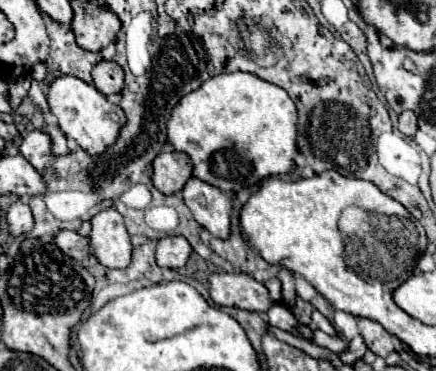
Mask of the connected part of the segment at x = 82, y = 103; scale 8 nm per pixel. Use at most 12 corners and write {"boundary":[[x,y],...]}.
{"boundary":[[74,75],[46,93],[68,139],[100,155],[124,111]]}

